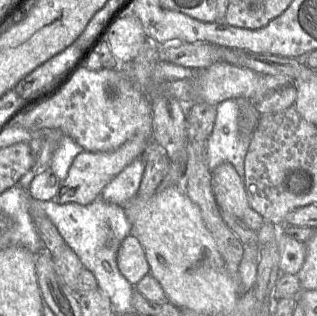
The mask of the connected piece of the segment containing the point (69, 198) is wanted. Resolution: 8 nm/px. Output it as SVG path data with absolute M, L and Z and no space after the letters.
M137 134L115 150L108 152L83 151L73 160L66 178L61 182L53 201L58 204L78 203L87 205L97 199L107 184L135 158L142 155L149 145L150 135Z

